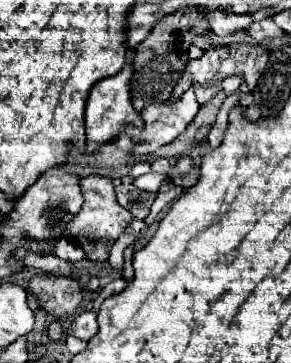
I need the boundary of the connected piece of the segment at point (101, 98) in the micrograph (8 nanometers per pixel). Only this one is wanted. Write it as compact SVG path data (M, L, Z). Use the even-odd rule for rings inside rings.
M129 59L129 63L125 63L125 67L117 75L105 77L93 85L87 99L87 109L85 109L87 153L95 153L99 143L105 143L117 137L125 121L137 121L137 125L141 123L141 115L133 107L133 101L131 101L131 77L133 77L133 59Z

